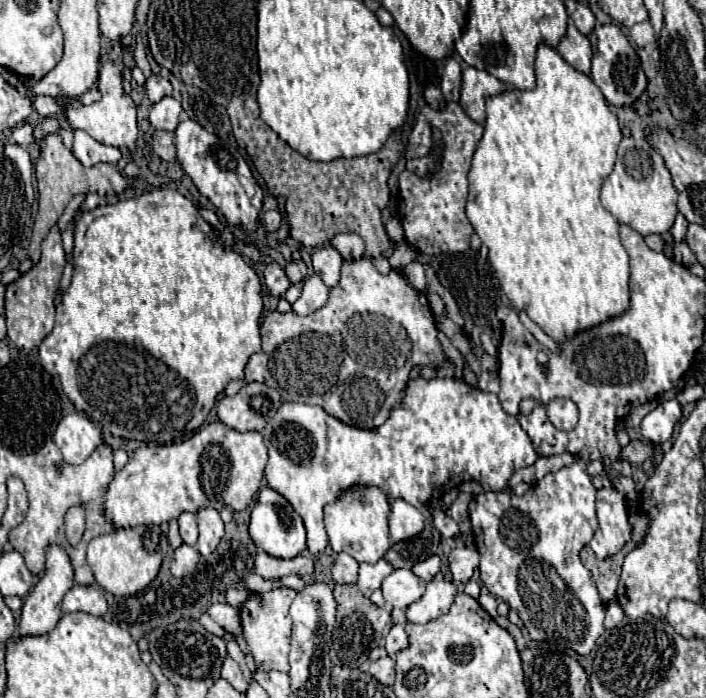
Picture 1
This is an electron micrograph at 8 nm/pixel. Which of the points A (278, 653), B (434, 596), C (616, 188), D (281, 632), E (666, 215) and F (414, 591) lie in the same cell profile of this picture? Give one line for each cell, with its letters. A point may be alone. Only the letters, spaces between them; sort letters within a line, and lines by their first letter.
A D
B
C E
F

